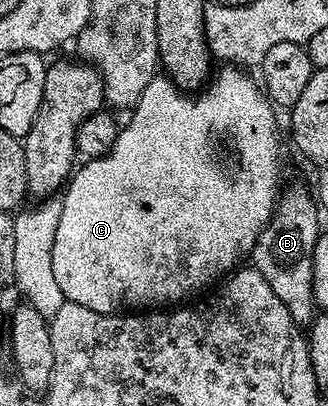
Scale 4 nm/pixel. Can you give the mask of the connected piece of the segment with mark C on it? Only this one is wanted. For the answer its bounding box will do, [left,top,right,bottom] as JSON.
[54,65,284,315]

